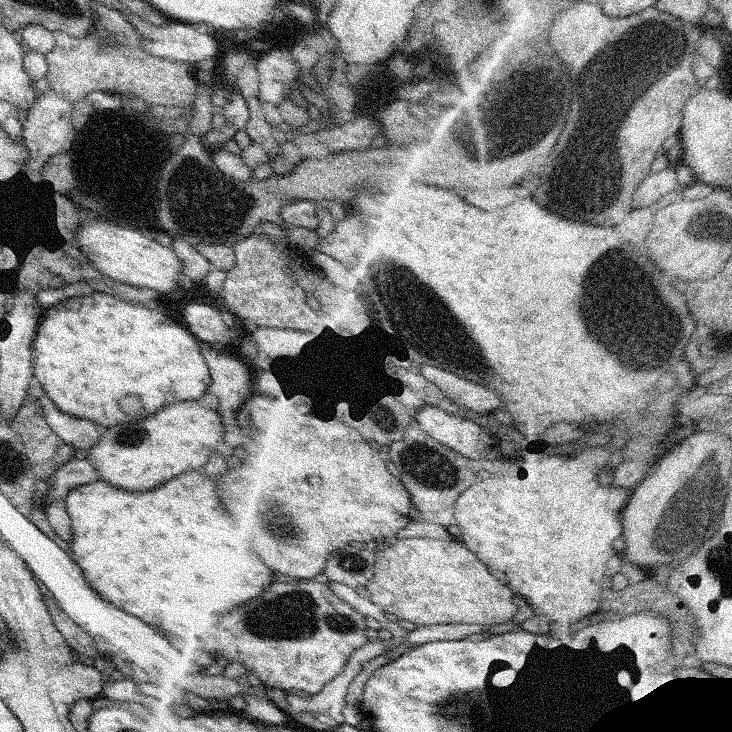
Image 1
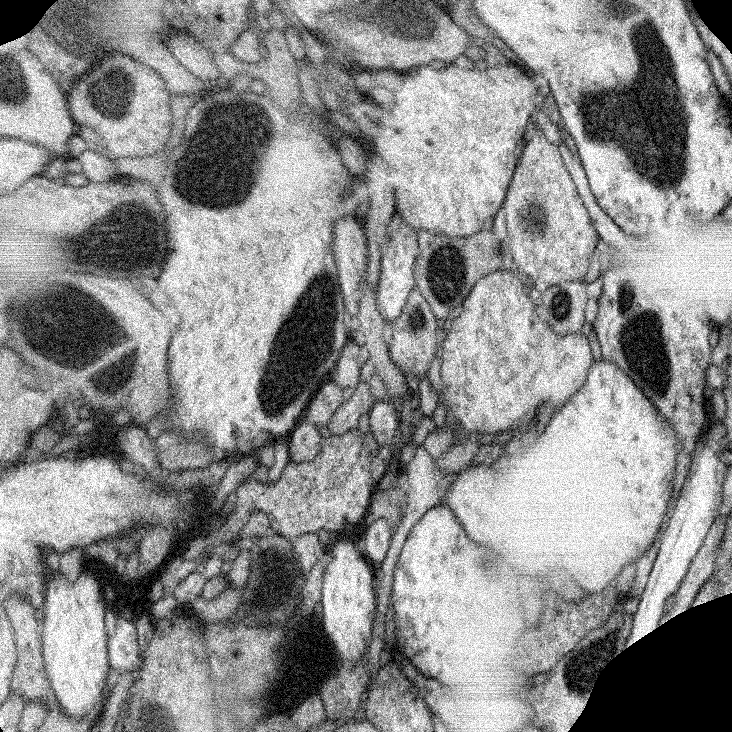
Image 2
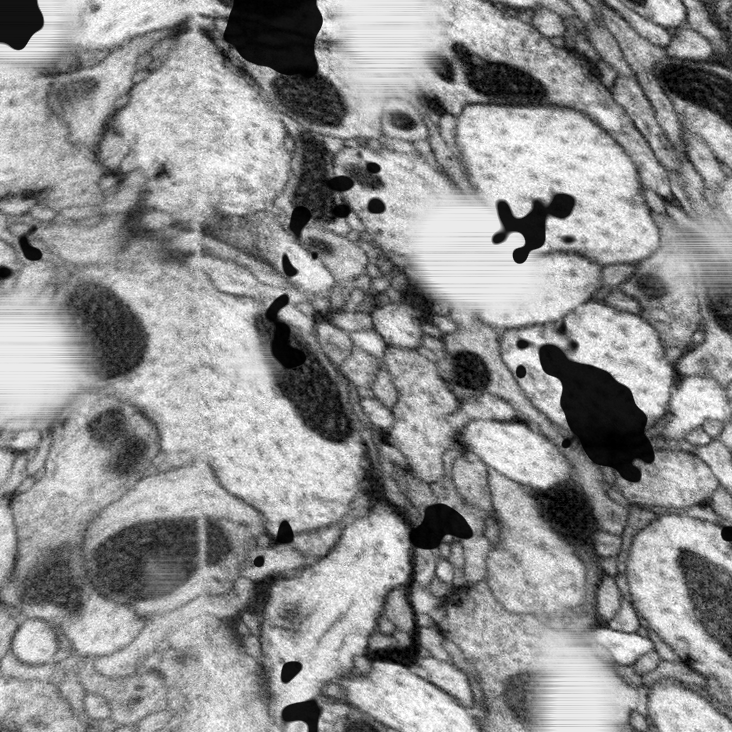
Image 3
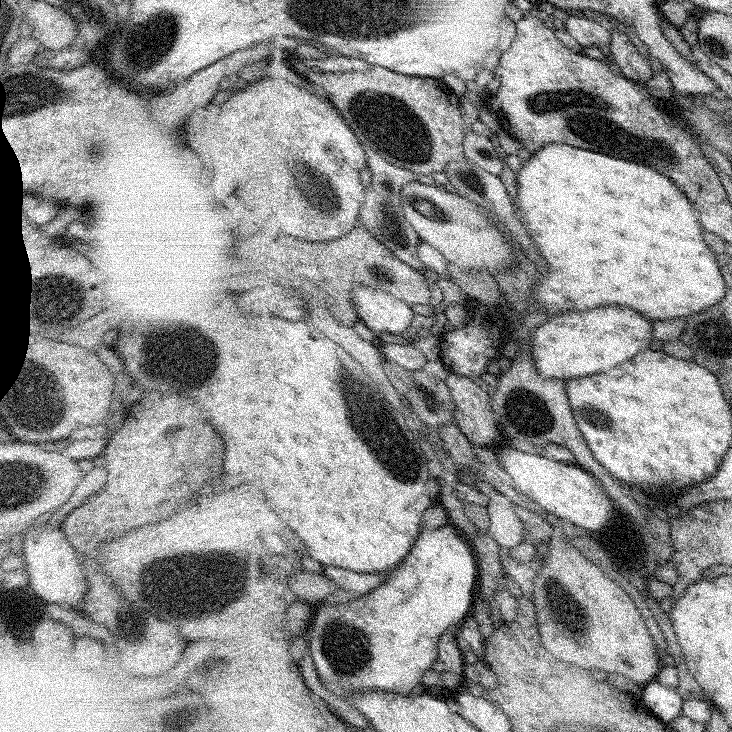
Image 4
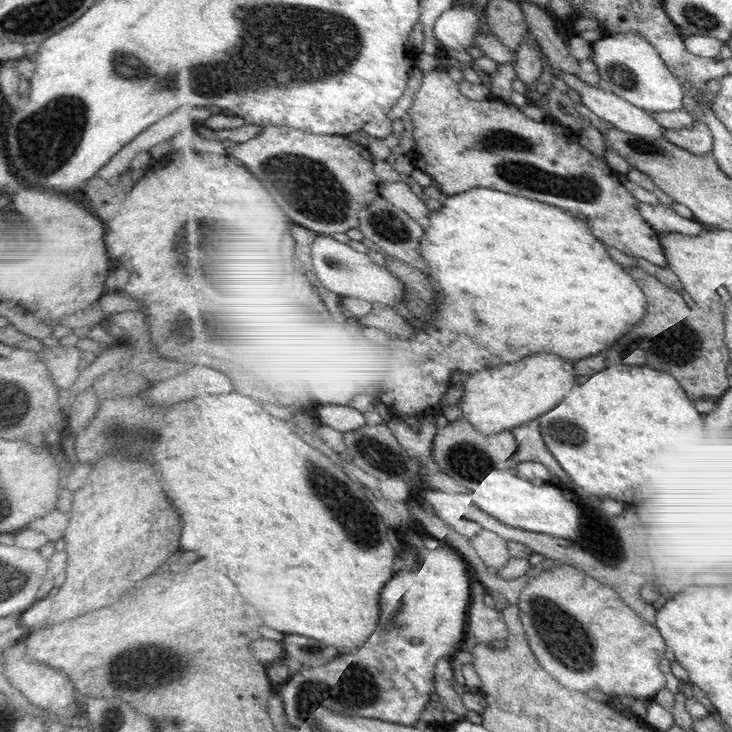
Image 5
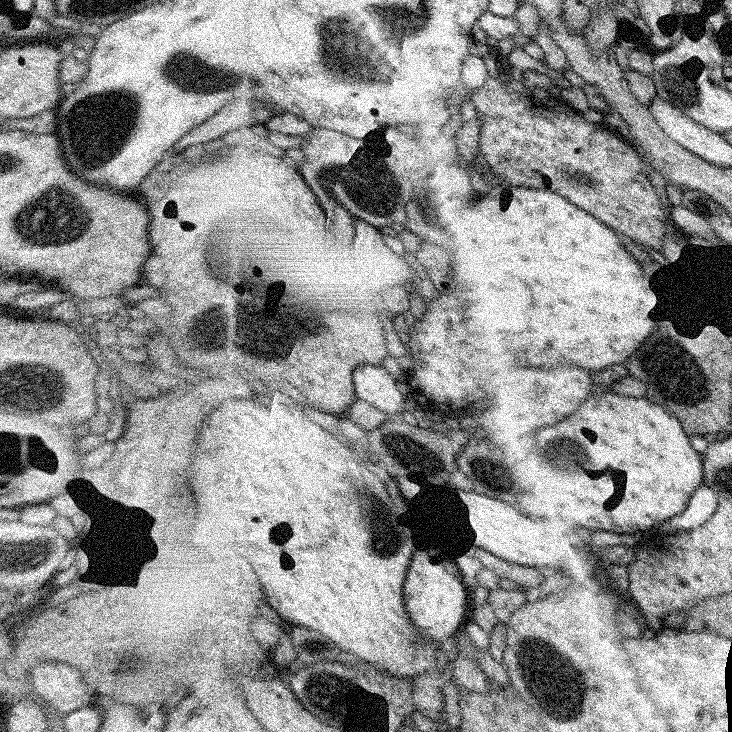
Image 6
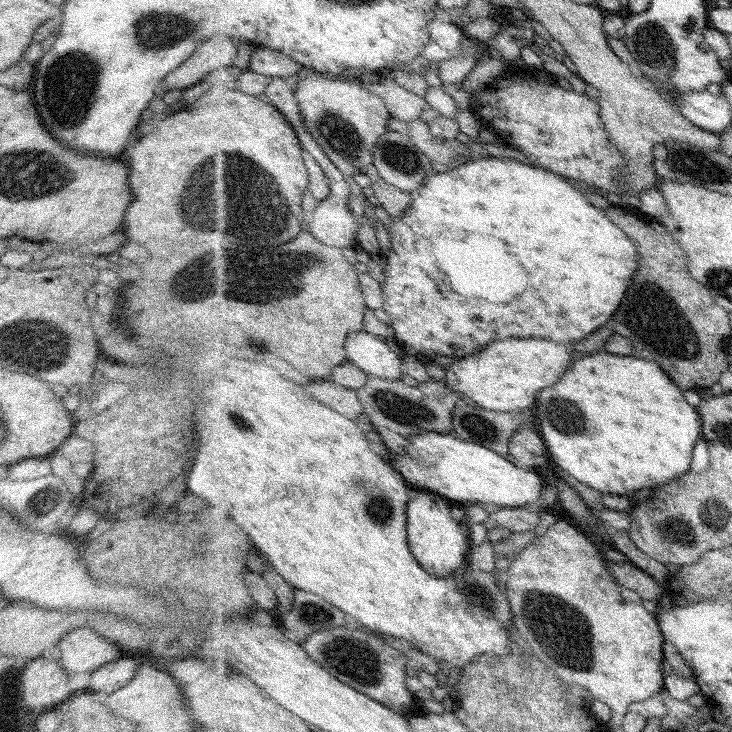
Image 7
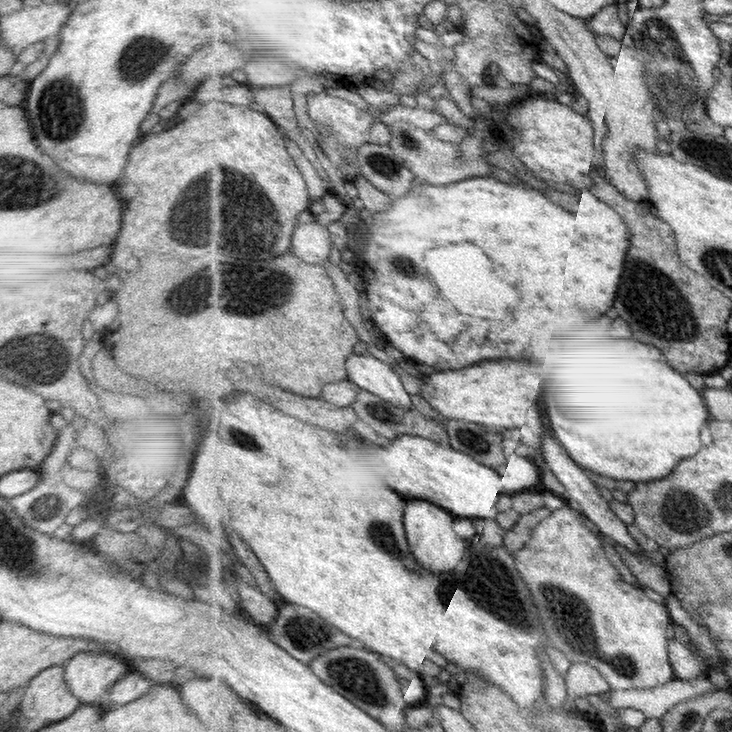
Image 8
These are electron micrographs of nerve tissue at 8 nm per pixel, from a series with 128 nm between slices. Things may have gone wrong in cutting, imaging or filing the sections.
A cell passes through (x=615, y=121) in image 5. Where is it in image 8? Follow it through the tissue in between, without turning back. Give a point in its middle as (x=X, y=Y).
(x=726, y=108)

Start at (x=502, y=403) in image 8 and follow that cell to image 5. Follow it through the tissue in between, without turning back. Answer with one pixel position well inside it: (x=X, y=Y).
(x=497, y=401)

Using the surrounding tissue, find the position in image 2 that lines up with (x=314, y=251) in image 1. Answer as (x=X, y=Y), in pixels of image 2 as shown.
(x=274, y=458)

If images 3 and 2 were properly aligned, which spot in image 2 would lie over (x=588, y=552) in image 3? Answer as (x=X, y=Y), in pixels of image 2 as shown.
(x=298, y=695)

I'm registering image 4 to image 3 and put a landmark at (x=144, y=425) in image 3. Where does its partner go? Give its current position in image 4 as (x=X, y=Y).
(x=203, y=445)

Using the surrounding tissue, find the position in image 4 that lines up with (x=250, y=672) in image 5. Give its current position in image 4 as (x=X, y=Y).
(x=284, y=601)

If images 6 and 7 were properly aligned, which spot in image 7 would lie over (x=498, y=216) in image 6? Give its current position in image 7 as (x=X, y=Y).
(x=481, y=183)

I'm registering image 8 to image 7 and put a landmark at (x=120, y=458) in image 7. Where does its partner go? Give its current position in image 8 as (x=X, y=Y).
(x=115, y=471)

